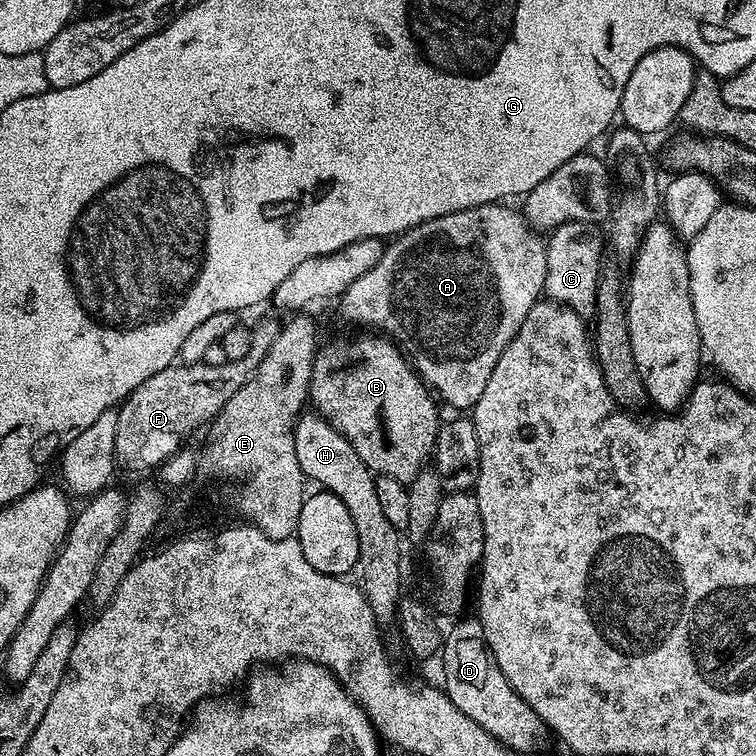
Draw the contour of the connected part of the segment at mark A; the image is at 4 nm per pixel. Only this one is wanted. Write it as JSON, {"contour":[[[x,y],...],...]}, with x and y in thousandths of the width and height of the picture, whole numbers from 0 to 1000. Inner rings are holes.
{"contour":[[[667,267],[627,272],[616,278],[606,278],[601,283],[590,283],[573,291],[565,291],[548,299],[540,307],[530,307],[509,327],[505,341],[500,341],[500,352],[495,352],[495,357],[484,357],[484,362],[479,362],[479,368],[472,368],[447,394],[450,413],[463,427],[488,429],[492,433],[488,435],[507,442],[512,448],[528,456],[545,485],[554,492],[556,501],[583,530],[587,528],[598,540],[623,542],[632,532],[632,526],[638,526],[638,516],[643,516],[643,504],[647,503],[648,495],[653,491],[659,474],[664,474],[664,463],[669,463],[669,458],[677,451],[680,442],[685,442],[690,426],[696,426],[696,415],[701,415],[701,410],[716,396],[720,385],[724,357],[721,313],[698,298],[692,279],[683,276],[681,280],[680,276],[672,274],[677,272]]]}

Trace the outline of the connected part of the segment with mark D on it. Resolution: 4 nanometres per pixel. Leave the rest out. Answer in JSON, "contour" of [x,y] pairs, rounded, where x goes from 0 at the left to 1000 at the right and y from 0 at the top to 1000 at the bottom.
{"contour":[[[634,819],[608,820],[598,832],[591,832],[587,851],[585,853],[585,869],[587,868],[587,905],[586,914],[593,917],[593,922],[632,960],[638,960],[656,979],[663,979],[672,989],[679,989],[684,997],[693,995],[714,995],[725,984],[728,964],[721,958],[718,950],[710,944],[704,935],[669,902],[659,876],[651,868],[651,861],[646,858],[646,851],[640,843],[640,831]]]}

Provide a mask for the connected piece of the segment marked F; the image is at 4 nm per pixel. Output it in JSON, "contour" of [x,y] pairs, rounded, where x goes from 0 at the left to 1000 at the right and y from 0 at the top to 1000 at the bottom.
{"contour":[[[349,423],[344,430],[337,430],[333,446],[336,458],[324,476],[300,476],[294,484],[278,484],[272,480],[250,481],[247,484],[229,484],[220,489],[209,489],[204,500],[193,500],[183,516],[169,522],[168,529],[157,538],[156,575],[151,585],[153,611],[160,620],[171,619],[175,624],[196,624],[200,619],[210,620],[230,599],[239,597],[243,587],[270,560],[284,557],[291,544],[320,516],[320,511],[333,496],[333,491],[344,483],[344,476],[357,463],[362,447],[370,440],[372,430],[360,423]]]}

